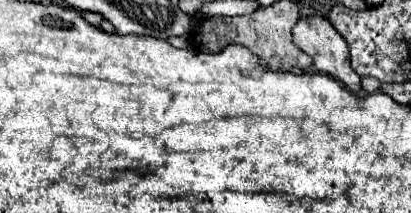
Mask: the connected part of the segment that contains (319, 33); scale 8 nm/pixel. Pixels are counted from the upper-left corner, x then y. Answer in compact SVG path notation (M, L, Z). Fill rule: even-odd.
M309 16L309 18L301 18L295 28L293 28L293 42L313 58L313 64L319 72L329 74L331 78L343 82L343 86L347 86L351 92L359 92L361 90L361 78L355 74L355 70L349 64L349 46L343 40L343 36L333 28L333 24L323 18L323 16Z

